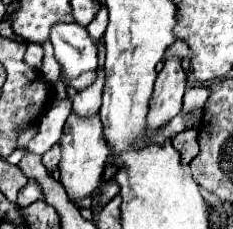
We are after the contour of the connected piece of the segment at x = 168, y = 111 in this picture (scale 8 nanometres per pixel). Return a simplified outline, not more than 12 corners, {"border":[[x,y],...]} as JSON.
{"border":[[181,57],[163,61],[147,115],[161,127],[181,111]]}

